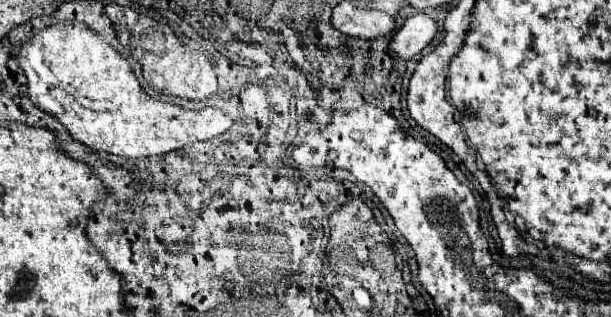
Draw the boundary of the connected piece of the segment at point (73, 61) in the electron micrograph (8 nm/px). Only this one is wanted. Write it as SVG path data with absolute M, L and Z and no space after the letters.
M77 20L49 26L25 42L19 52L19 64L27 76L31 102L47 114L53 114L77 142L89 146L91 150L103 150L125 158L163 156L171 150L195 144L195 140L211 140L219 136L219 132L227 132L227 124L231 124L231 116L227 116L219 104L205 106L201 110L183 110L149 98L141 90L131 66L127 66L127 60L103 42L101 36L95 36L95 32L89 32L89 28Z

